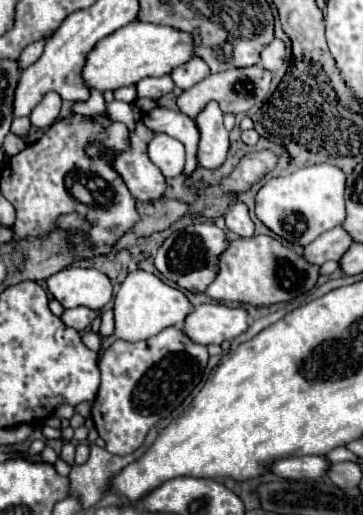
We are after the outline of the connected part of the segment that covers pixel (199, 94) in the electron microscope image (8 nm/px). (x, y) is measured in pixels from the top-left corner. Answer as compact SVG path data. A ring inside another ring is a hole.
M252 65L252 67L244 67L244 69L228 69L228 71L220 71L220 73L210 73L208 77L204 77L202 81L198 81L194 87L182 91L182 95L176 99L176 105L180 109L180 113L188 115L188 117L196 117L210 101L220 103L220 109L224 111L224 115L232 113L246 113L248 109L252 109L256 103L260 103L270 87L270 79L272 75L260 67L260 65Z

